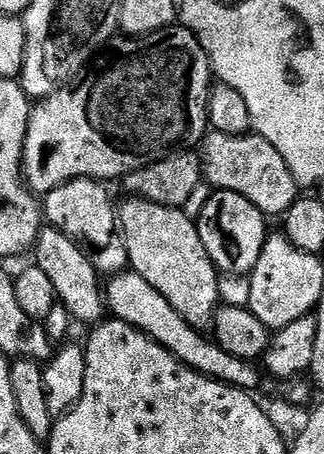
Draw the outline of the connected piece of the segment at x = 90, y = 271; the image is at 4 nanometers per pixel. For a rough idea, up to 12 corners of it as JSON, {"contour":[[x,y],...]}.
{"contour":[[44,227],[33,263],[58,304],[94,327],[108,316],[101,274],[60,229]]}

